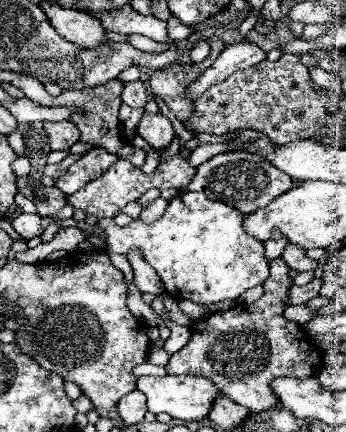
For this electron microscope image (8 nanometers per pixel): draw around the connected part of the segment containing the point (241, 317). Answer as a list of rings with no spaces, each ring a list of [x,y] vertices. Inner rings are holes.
[[[282,258],[272,260],[270,276],[264,282],[264,296],[260,300],[256,300],[254,304],[238,304],[226,312],[216,312],[216,314],[210,314],[208,318],[194,322],[192,324],[194,332],[192,332],[190,342],[180,352],[170,356],[170,362],[166,364],[168,374],[204,376],[204,378],[212,380],[212,384],[216,384],[216,388],[220,392],[224,392],[230,400],[246,406],[250,412],[262,412],[262,410],[270,410],[276,406],[276,396],[272,394],[272,390],[268,386],[270,380],[274,380],[278,376],[306,378],[306,376],[316,374],[322,366],[322,358],[320,358],[316,344],[298,324],[288,322],[282,316],[282,312],[286,308],[284,298],[292,284],[292,280],[288,278],[288,272],[290,272],[290,268],[288,268],[288,264],[284,264]]]

